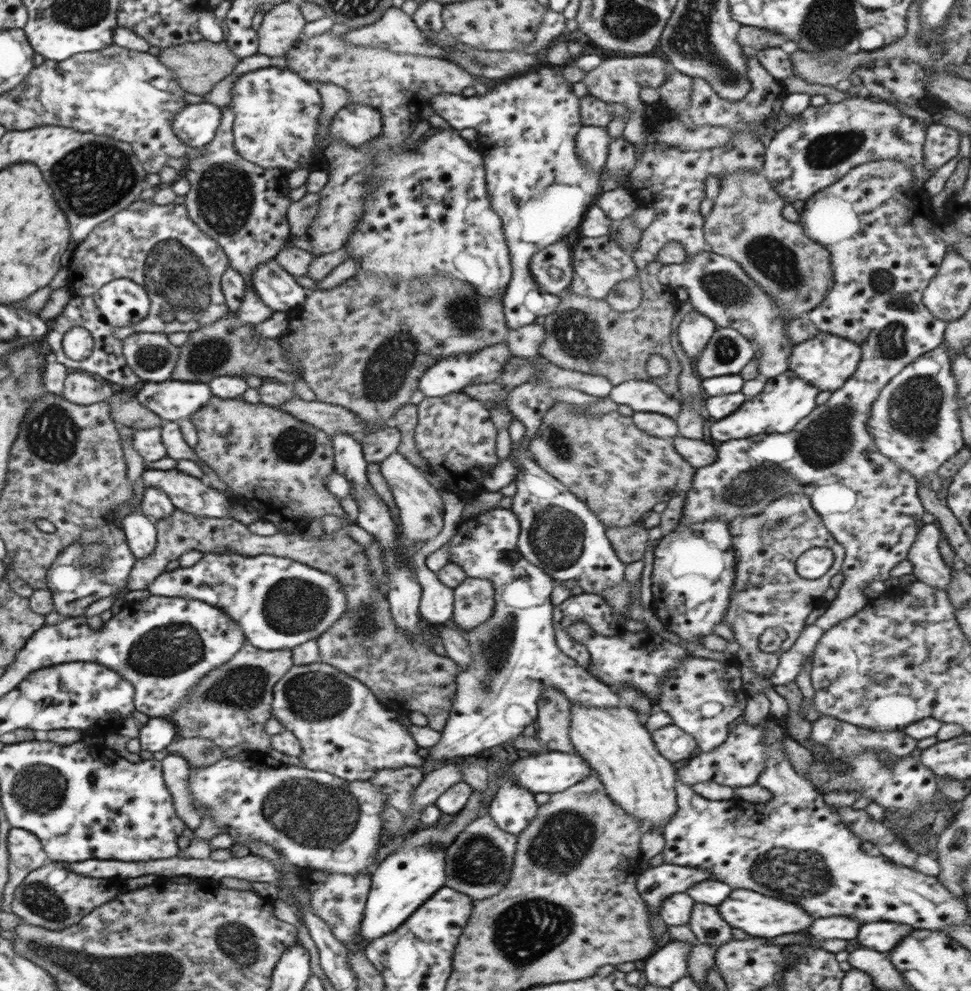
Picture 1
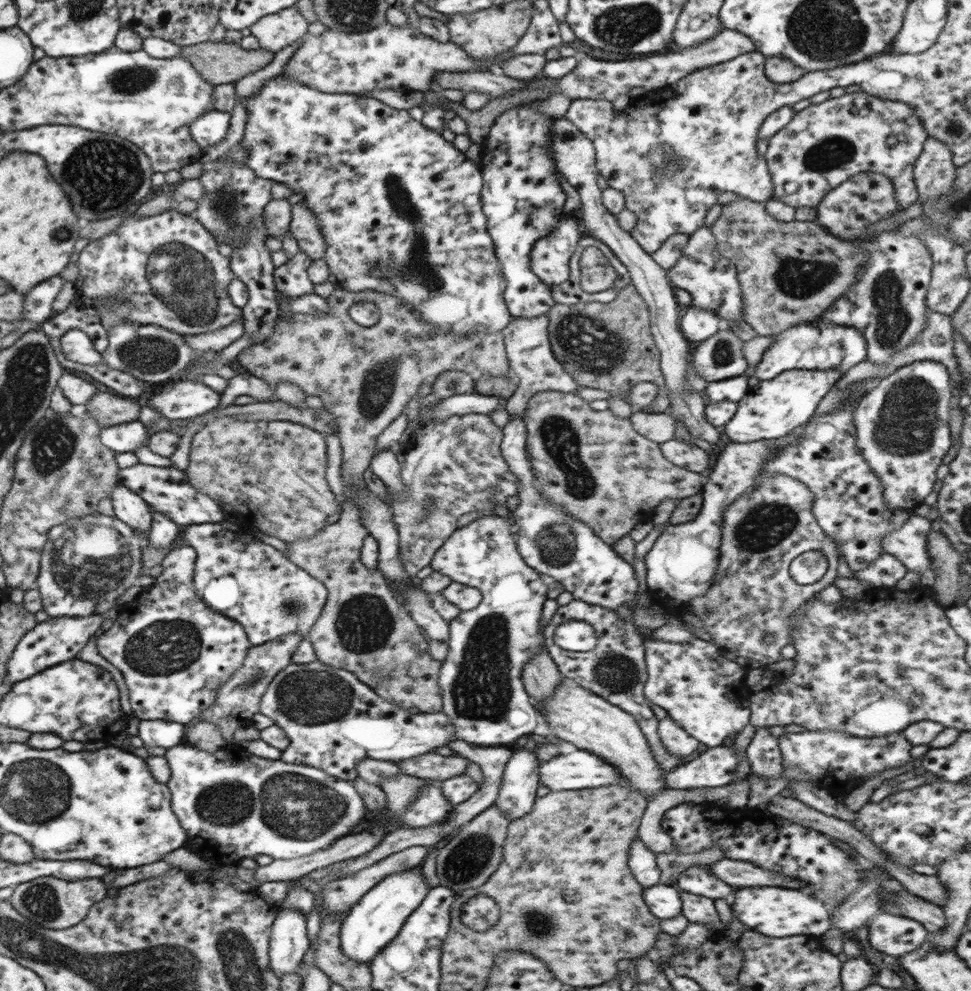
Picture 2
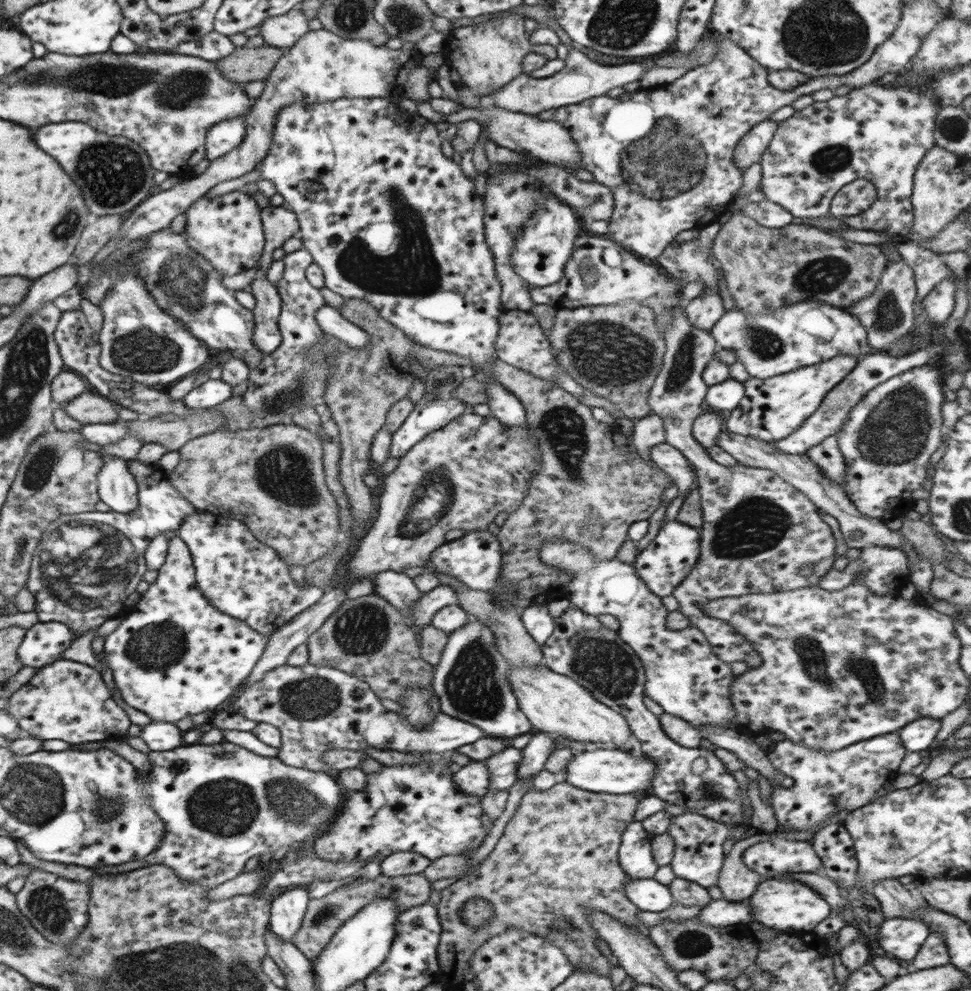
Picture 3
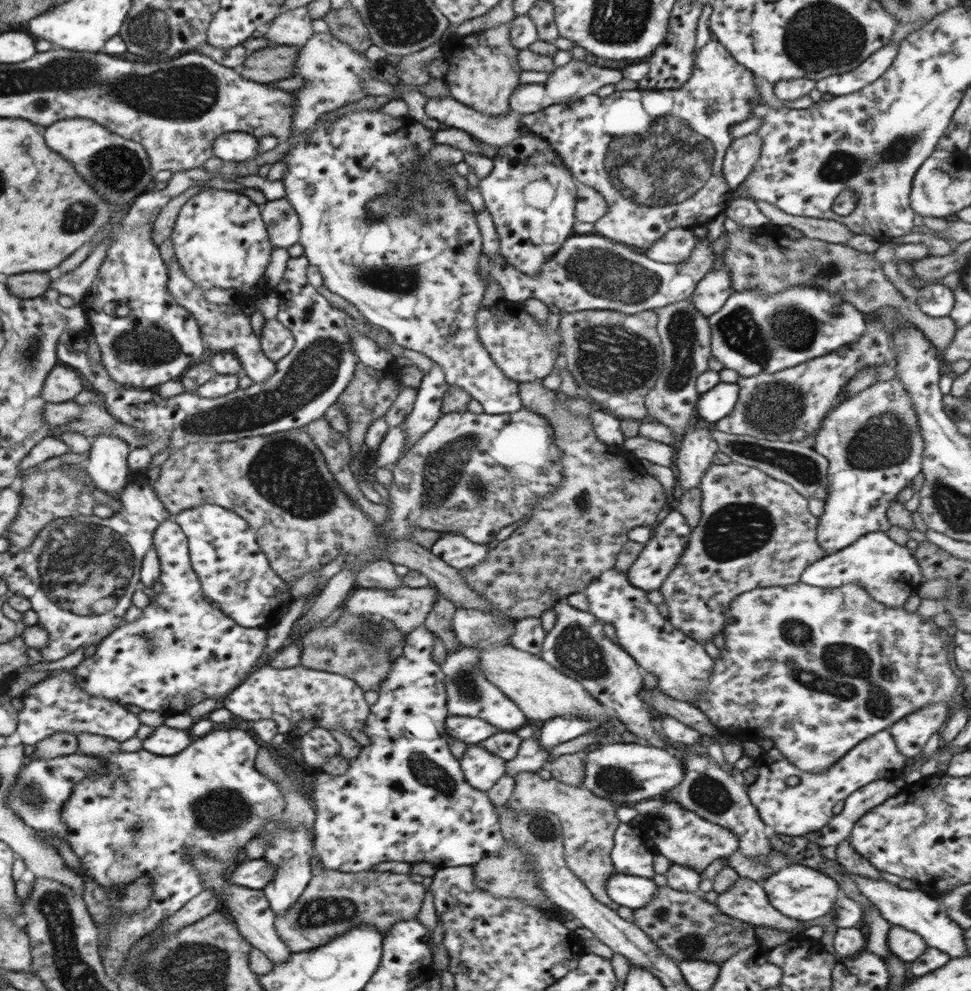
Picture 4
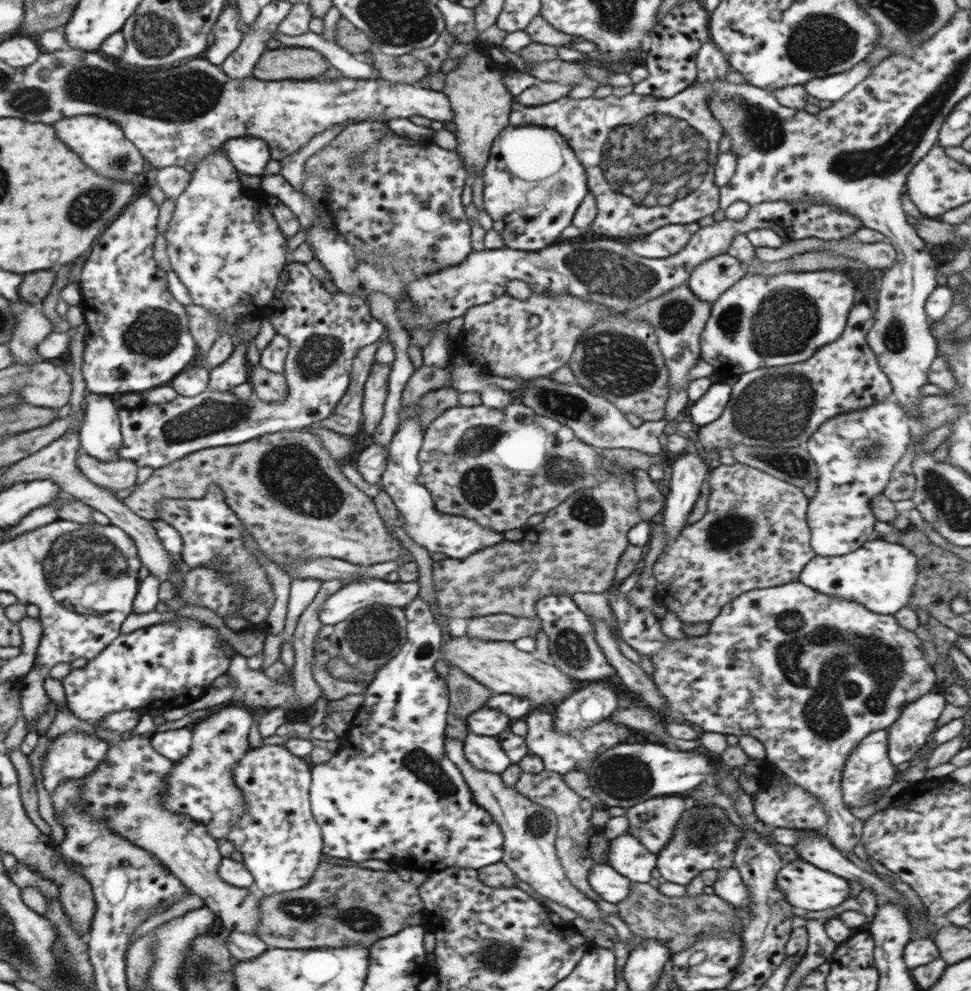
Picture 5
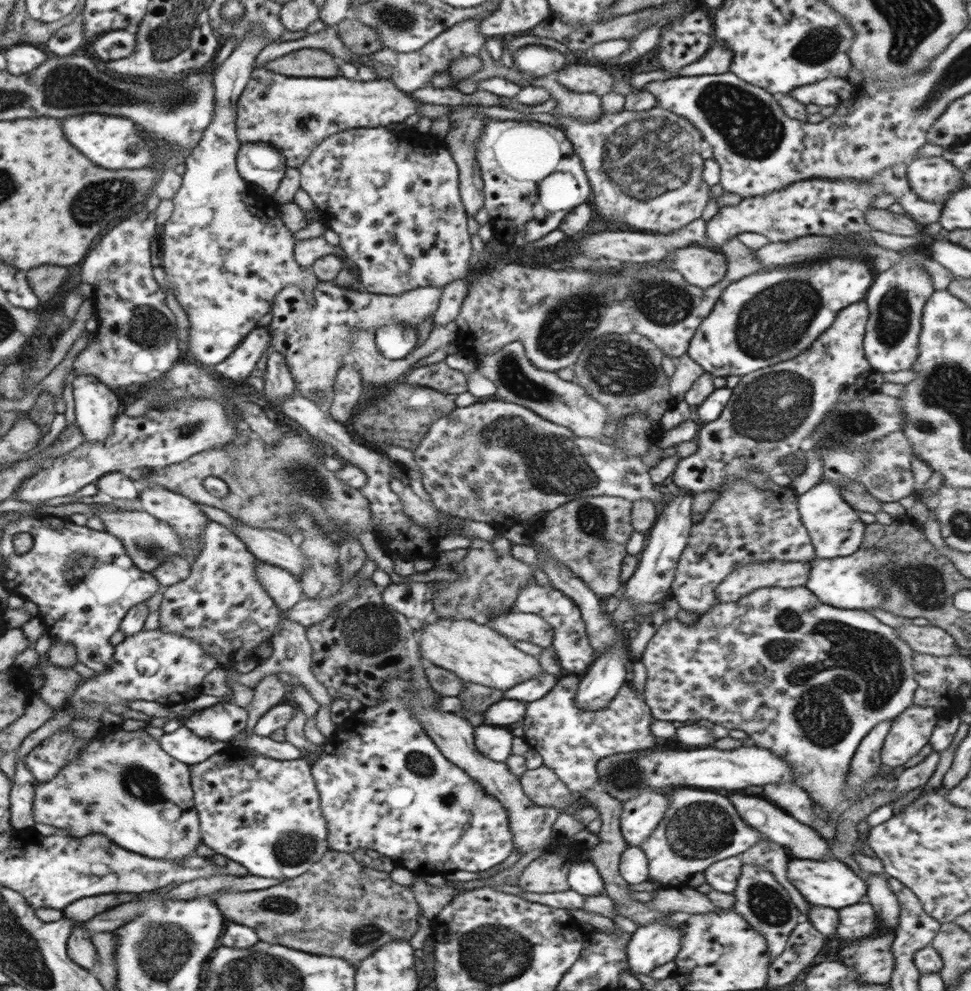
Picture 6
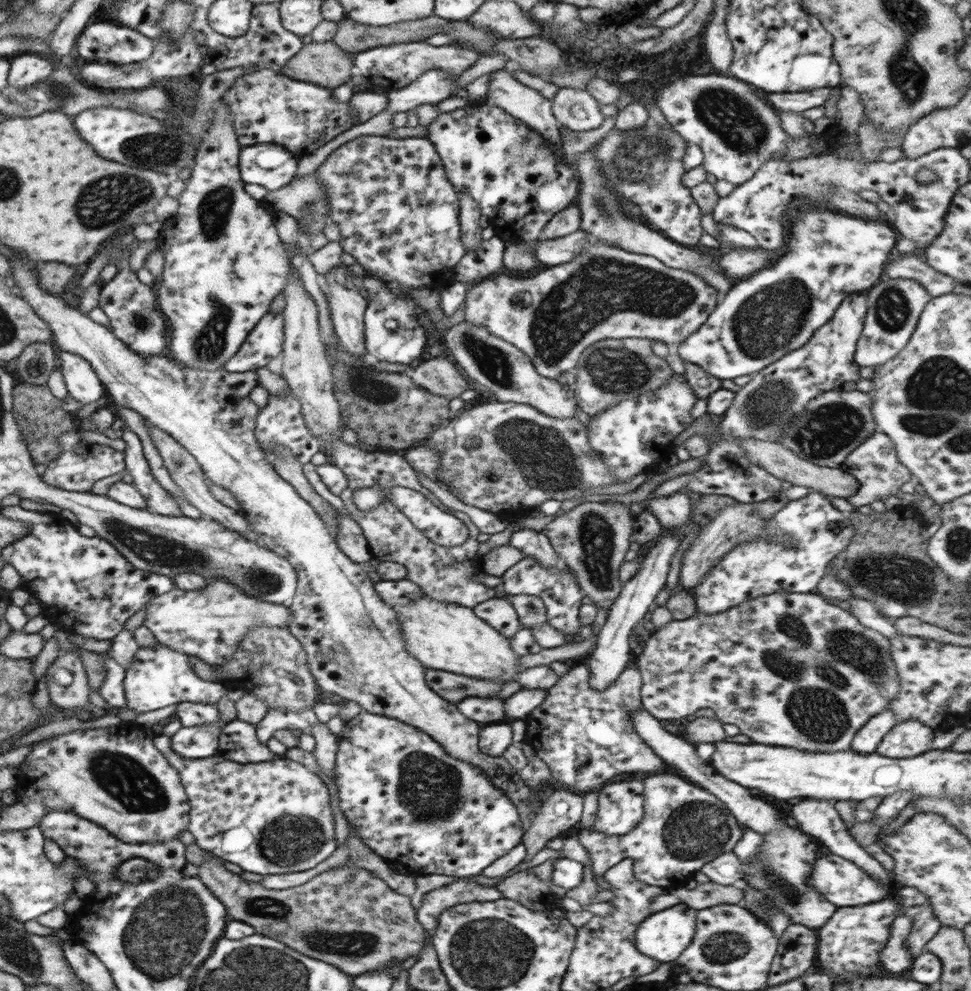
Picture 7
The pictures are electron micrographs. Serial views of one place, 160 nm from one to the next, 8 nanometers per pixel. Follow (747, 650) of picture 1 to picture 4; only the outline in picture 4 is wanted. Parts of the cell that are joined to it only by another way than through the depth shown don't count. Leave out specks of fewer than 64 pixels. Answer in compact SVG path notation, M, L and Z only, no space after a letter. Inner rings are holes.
M690 298L654 311L657 314L657 333L663 346L663 371L645 397L645 407L648 419L665 424L680 438L689 430L688 422L693 412L696 412L695 406L700 396L700 392L696 391L696 379L708 371L711 328L709 319L698 312ZM728 463L720 466L712 464L711 467L702 475L702 480L698 488L701 490L701 519L699 523L691 530L691 535L676 563L676 566L671 570L671 573L664 579L664 584L660 587L660 594L664 597L664 603L668 605L670 611L669 622L672 627L676 628L693 639L704 645L704 641L712 639L718 633L724 630L726 620L727 607L732 600L736 599L739 595L749 592L750 590L768 588L770 586L789 586L800 582L800 577L809 564L819 561L827 554L819 545L817 538L817 517L814 516L809 509L809 502L805 496L802 496L793 486L780 482L761 470L738 464Z

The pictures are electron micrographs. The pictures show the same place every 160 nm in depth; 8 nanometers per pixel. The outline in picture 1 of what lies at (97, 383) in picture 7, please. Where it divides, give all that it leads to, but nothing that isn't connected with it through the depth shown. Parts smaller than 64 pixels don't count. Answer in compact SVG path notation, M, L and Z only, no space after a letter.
M130 513L123 518L122 528L126 544L136 560L154 553L157 543L157 528L152 518L144 513Z

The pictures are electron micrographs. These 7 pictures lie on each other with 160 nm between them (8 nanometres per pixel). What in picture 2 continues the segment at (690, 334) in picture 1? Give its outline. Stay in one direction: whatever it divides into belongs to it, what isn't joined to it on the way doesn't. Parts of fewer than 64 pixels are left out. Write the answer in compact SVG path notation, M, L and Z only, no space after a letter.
M692 304L679 320L679 325L690 344L701 343L724 326L715 312L695 307Z

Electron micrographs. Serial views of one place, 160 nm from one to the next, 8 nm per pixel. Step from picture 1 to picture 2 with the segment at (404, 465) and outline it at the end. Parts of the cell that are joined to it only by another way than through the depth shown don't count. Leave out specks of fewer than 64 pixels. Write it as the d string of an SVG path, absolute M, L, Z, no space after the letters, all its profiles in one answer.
M382 449L373 455L369 469L376 475L387 488L394 494L393 502L403 497L403 482L400 478L400 467L394 450Z

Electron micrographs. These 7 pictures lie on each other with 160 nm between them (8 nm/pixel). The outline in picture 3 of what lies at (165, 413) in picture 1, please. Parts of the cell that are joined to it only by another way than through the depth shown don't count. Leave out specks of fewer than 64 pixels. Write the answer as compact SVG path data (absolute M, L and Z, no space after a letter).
M221 378L220 380L210 379L198 388L190 390L190 393L183 397L183 401L189 409L210 410L227 401L232 396L232 389Z

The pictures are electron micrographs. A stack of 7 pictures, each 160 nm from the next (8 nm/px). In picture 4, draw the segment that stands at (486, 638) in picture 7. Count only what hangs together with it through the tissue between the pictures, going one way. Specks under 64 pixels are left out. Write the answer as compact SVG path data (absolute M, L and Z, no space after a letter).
M506 644L490 652L480 654L480 668L484 676L497 686L508 698L511 698L525 714L526 719L535 725L541 725L554 718L582 718L592 722L596 728L608 724L608 716L602 705L578 682L562 674L545 662L540 656L517 650Z

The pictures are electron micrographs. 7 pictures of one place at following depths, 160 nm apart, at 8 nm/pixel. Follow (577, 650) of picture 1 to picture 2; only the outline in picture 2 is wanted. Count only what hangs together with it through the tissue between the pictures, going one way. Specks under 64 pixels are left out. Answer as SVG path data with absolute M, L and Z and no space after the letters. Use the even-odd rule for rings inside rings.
M574 599L570 604L559 606L554 617L552 617L552 621L546 626L543 636L547 654L558 667L562 680L572 678L581 687L587 688L594 694L604 698L604 700L611 702L614 706L619 706L622 710L628 711L628 714L632 714L632 717L639 723L641 732L646 736L653 757L664 775L672 772L685 762L685 757L670 754L658 738L659 721L656 719L652 708L646 703L646 697L643 693L647 681L644 643L639 631L629 619L622 621L610 609ZM572 620L586 622L594 628L598 642L598 646L594 651L576 653L566 651L555 644L554 635L558 626Z

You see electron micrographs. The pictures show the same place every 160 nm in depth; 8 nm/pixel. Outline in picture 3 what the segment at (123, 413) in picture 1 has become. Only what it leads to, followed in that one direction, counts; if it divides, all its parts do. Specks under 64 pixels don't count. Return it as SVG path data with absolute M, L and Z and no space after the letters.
M88 391L63 403L63 409L68 416L83 425L108 424L120 420L118 417L120 406L117 403Z

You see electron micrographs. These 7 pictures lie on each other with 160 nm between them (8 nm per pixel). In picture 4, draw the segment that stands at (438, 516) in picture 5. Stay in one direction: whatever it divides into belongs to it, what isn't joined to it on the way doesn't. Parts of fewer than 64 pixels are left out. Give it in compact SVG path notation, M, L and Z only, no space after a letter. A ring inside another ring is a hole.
M434 363L428 372L423 373L412 412L400 424L407 430L402 455L407 454L442 416L442 399L448 388L440 365ZM442 531L429 550L448 566L470 569L483 562L490 554L493 544L478 544L456 531Z

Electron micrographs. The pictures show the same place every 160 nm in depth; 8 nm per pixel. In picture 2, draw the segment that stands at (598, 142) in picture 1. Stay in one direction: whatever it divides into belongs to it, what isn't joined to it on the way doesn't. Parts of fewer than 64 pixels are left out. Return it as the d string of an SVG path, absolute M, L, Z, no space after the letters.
M563 118L556 120L552 125L552 157L556 163L556 169L560 171L568 183L580 194L579 215L582 229L587 228L588 236L600 240L606 244L616 258L627 266L631 276L632 285L638 294L645 300L651 318L651 333L656 346L661 352L661 369L665 376L665 383L669 391L671 406L669 413L678 421L682 421L691 436L701 438L710 444L724 447L726 440L721 429L712 426L705 419L705 406L708 401L703 394L694 393L686 384L687 360L689 359L690 342L681 331L679 320L680 304L674 296L674 290L667 277L667 269L663 269L656 263L650 254L647 254L631 234L624 230L617 222L617 215L606 210L603 205L600 188L597 185L599 176L596 169L596 151L594 143L584 133L580 132L576 125Z

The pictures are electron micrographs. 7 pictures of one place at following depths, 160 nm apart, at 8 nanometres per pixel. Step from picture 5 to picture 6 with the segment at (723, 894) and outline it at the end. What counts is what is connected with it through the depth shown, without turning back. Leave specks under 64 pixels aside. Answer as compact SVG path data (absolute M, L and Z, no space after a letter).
M729 856L708 866L708 869L704 871L704 876L714 890L733 894L741 869L741 859L738 856Z

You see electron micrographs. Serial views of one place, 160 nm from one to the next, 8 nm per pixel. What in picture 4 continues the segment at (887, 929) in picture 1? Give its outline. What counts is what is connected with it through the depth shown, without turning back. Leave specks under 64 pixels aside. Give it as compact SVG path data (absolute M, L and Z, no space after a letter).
M892 925L888 933L887 947L901 961L914 962L926 952L929 946L919 934L901 926Z

